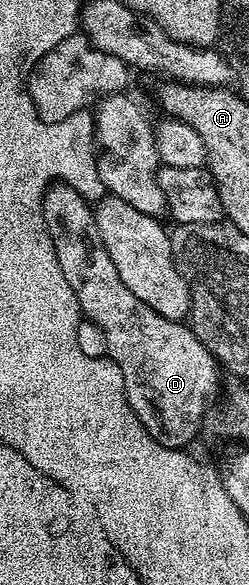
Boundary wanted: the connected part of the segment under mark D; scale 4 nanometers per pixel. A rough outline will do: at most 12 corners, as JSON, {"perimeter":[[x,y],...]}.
{"perimeter":[[64,185],[45,224],[133,412],[188,448],[219,399],[192,326],[123,285],[97,212]]}

